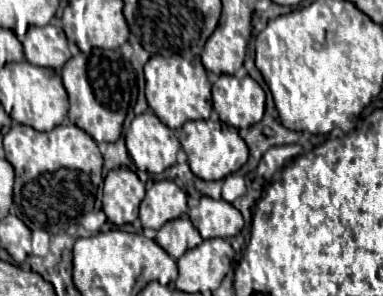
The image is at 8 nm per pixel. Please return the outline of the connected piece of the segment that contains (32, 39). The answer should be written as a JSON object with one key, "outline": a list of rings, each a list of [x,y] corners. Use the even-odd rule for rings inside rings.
{"outline":[[[54,24],[42,28],[38,26],[28,28],[22,44],[24,44],[26,60],[36,66],[60,70],[66,64],[66,60],[72,56],[64,30]]]}

